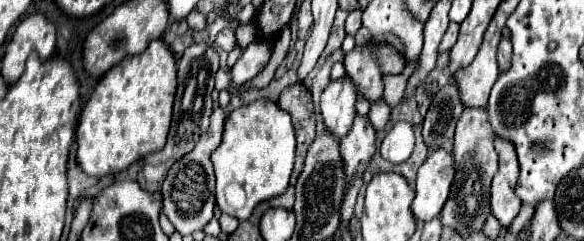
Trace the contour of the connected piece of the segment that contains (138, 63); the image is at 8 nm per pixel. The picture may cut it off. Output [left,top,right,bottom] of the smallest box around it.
[77,41,175,177]

